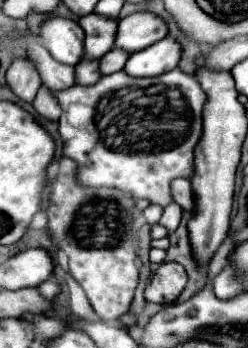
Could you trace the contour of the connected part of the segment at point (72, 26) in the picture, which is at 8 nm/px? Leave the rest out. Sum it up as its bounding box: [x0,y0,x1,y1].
[40,16,84,66]

